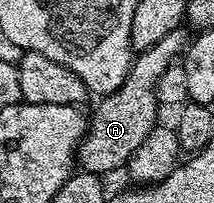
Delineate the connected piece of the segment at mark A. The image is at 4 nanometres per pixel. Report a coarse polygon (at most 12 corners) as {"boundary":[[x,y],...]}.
{"boundary":[[185,28],[131,60],[88,117],[76,161],[125,170],[159,124],[156,86],[183,56]]}

